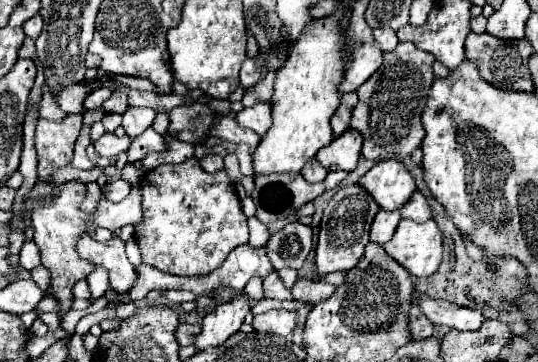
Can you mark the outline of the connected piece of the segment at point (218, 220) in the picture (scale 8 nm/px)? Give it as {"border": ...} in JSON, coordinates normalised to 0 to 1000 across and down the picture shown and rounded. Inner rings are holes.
{"border":[[[370,442],[299,453],[262,497],[266,613],[251,624],[251,663],[266,685],[266,724],[310,757],[377,762],[414,729],[422,702],[459,674],[459,597],[418,470],[385,481]]]}

